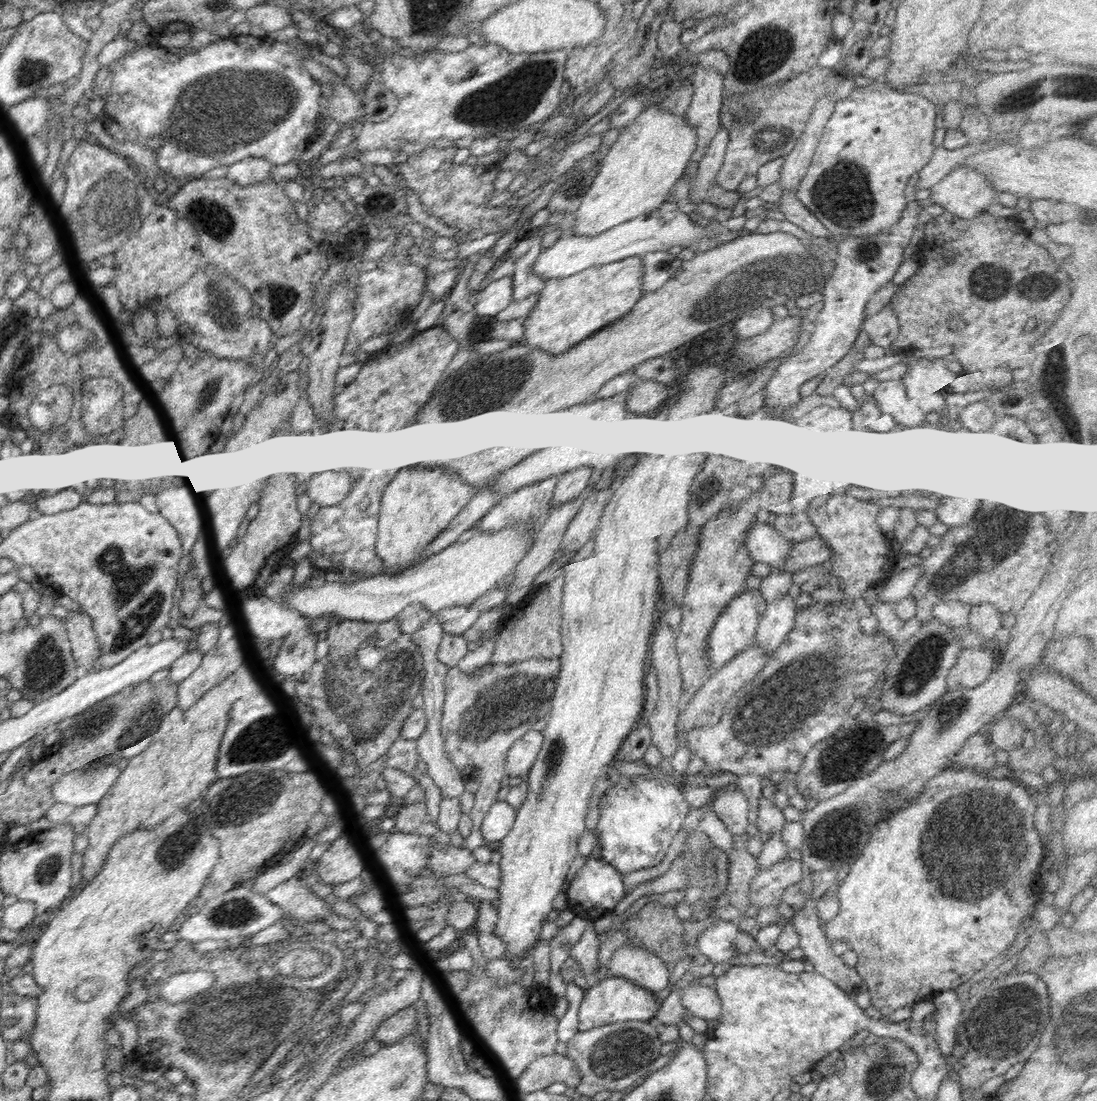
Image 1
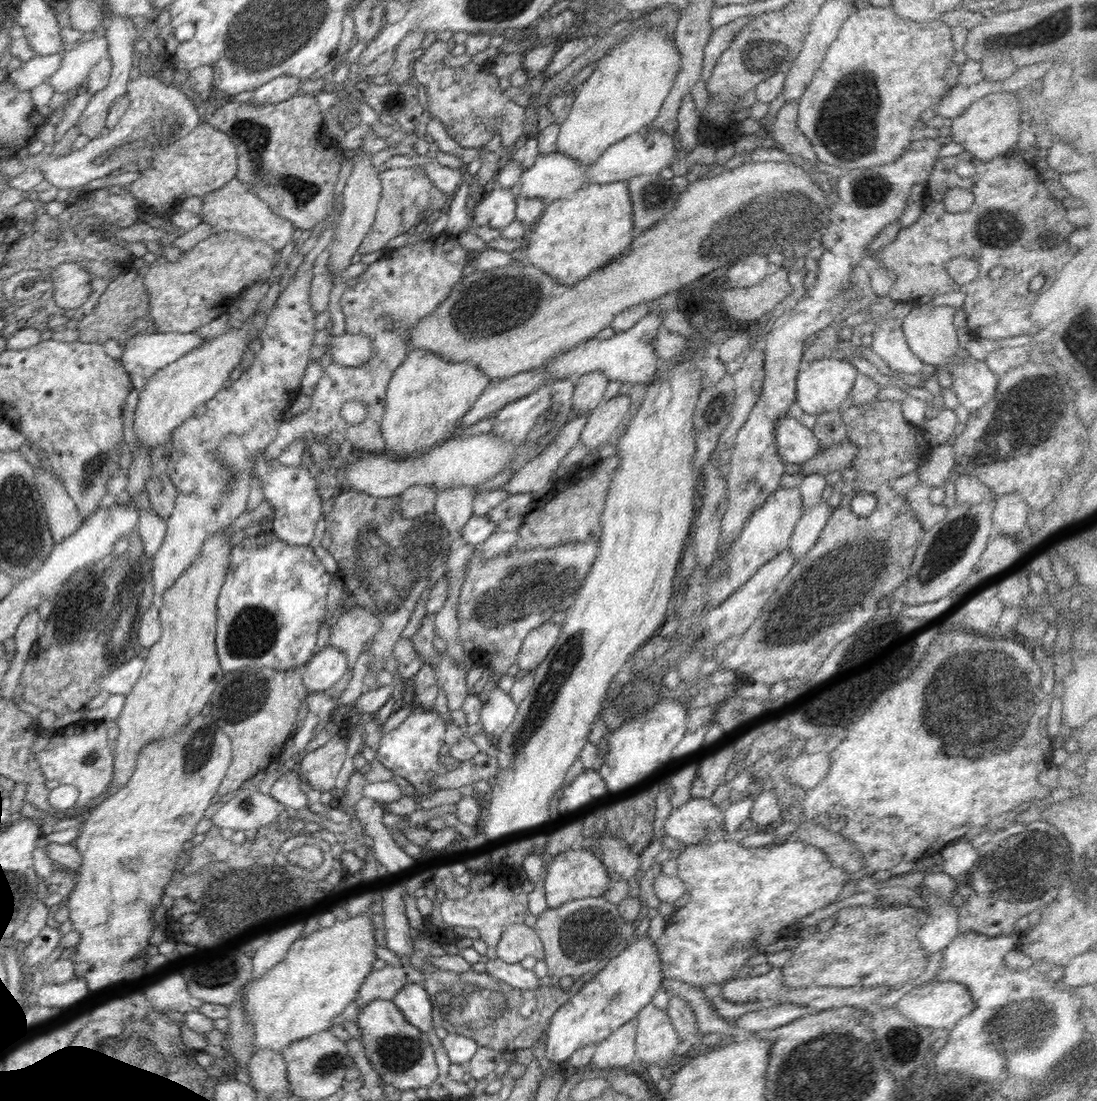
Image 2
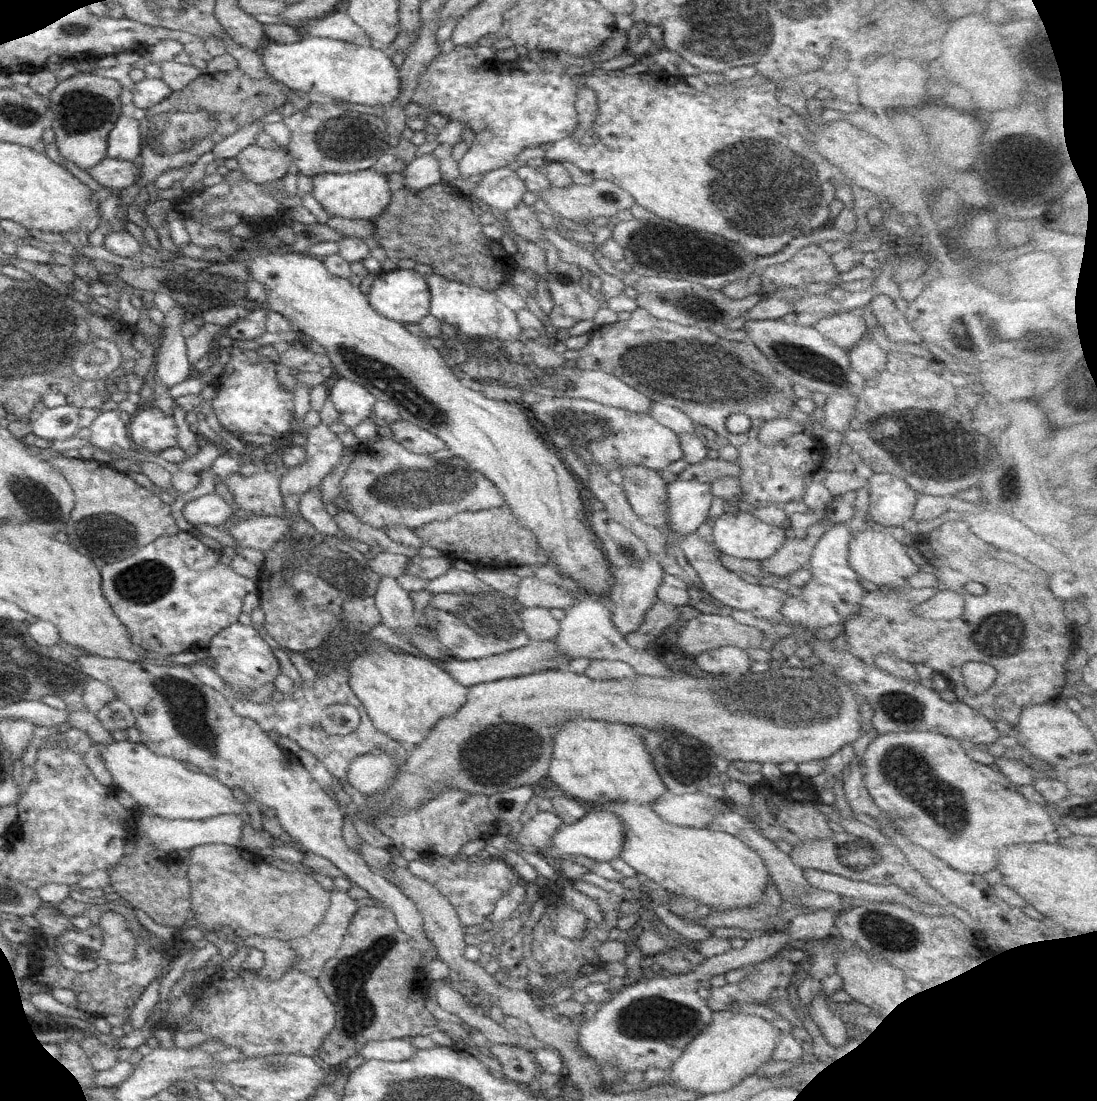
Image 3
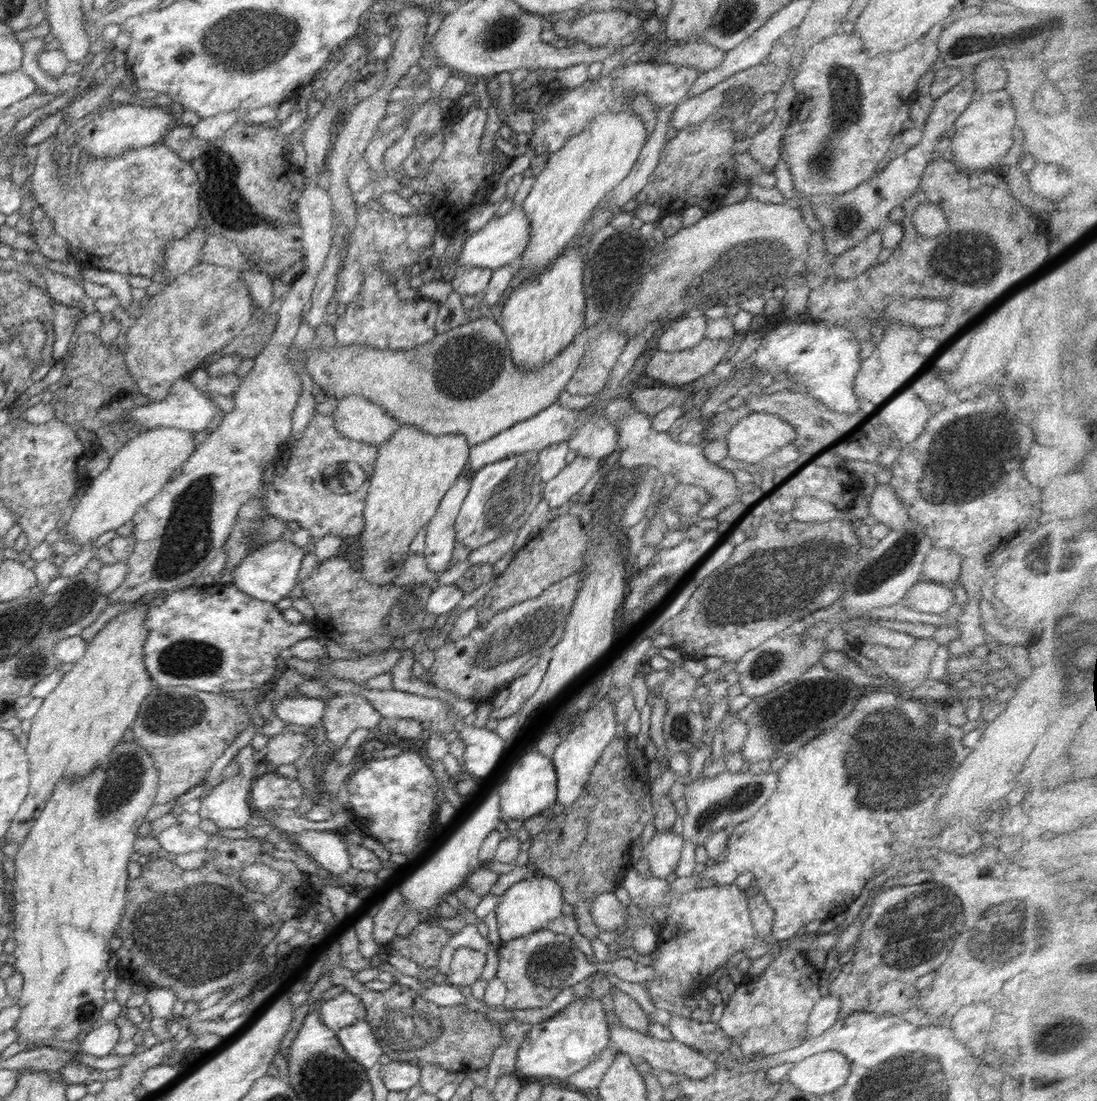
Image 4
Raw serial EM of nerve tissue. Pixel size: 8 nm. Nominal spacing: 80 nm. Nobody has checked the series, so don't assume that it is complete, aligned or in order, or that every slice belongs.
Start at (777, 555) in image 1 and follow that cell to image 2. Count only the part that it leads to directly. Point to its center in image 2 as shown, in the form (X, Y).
(794, 442)

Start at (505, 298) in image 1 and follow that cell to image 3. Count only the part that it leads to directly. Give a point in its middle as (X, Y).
(537, 831)

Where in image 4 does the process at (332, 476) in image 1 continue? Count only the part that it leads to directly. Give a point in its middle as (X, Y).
(355, 419)

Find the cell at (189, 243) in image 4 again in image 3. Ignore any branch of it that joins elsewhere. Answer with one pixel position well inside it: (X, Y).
(278, 955)

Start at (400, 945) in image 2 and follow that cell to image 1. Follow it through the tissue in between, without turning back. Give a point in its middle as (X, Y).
(446, 1068)

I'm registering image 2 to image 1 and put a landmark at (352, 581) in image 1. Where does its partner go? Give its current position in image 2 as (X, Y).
(357, 451)

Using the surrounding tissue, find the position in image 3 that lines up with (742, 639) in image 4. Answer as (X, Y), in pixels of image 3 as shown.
(655, 328)

